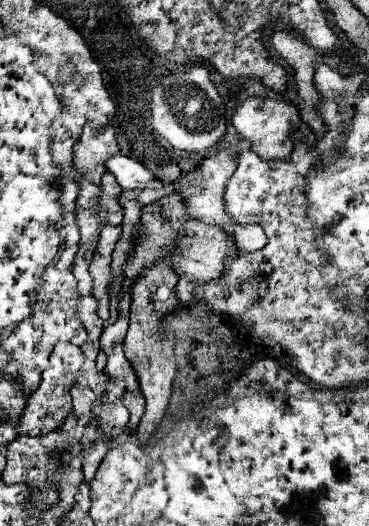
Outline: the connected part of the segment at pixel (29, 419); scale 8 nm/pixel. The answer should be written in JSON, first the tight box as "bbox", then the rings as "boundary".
{"bbox":[19,342,115,436],"boundary":[[[57,342],[51,358],[49,358],[51,366],[43,372],[43,380],[39,384],[39,388],[29,396],[27,400],[27,408],[21,414],[19,420],[19,434],[27,434],[27,436],[45,436],[47,432],[55,430],[65,416],[71,412],[71,396],[69,390],[75,383],[88,386],[99,394],[107,393],[109,388],[115,386],[115,380],[109,380],[107,375],[98,373],[95,370],[95,362],[87,360],[81,352],[79,346],[73,346],[71,342]]]}

